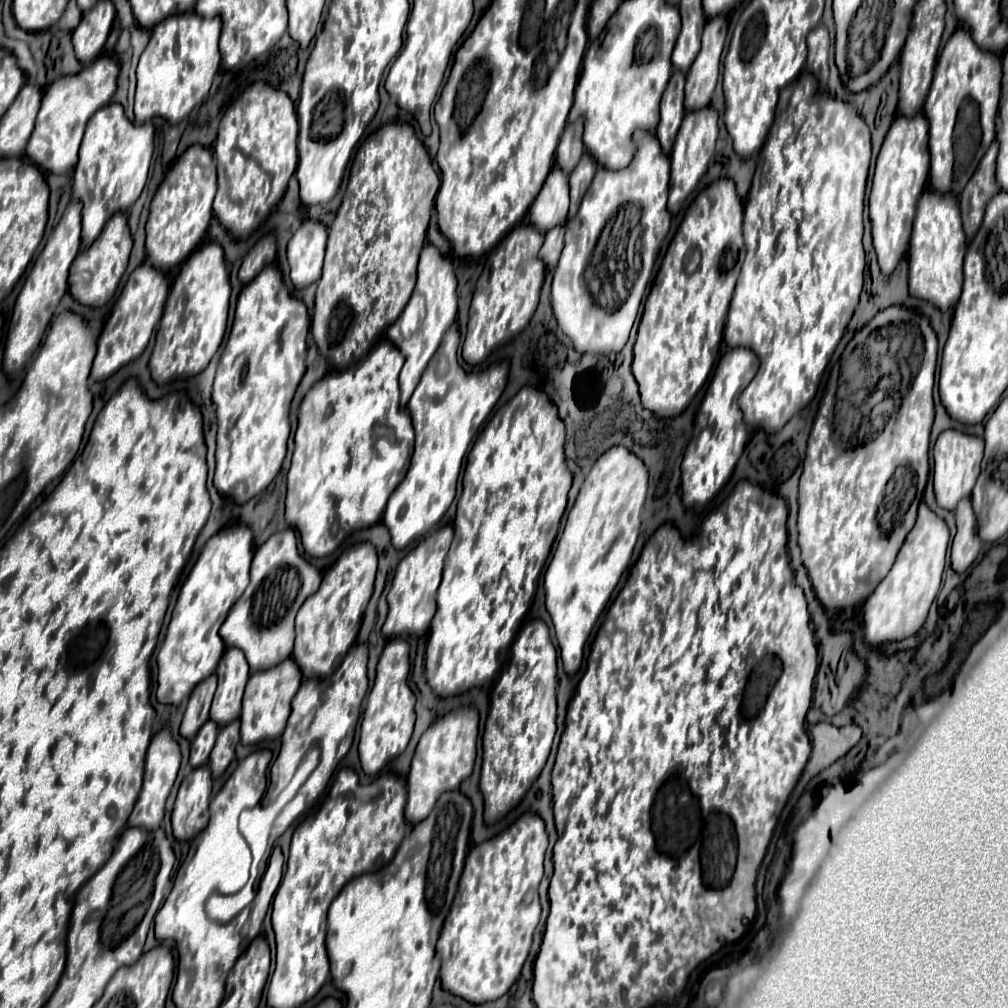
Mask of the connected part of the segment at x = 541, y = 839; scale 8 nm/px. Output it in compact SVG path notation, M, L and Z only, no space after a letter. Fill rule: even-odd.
M524 813L506 831L470 849L458 883L458 893L452 901L450 913L444 921L436 947L436 951L442 957L440 979L446 991L464 997L470 1003L486 1003L502 997L518 979L520 969L528 957L532 945L532 933L538 925L542 911L541 904L538 903L538 885L544 873L542 861L546 847L548 847L548 833L544 821L536 813L530 815Z

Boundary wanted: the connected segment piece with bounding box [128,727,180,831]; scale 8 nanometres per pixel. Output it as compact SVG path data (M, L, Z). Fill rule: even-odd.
M164 727L150 741L150 747L148 747L148 753L146 753L144 785L142 785L140 797L136 801L136 807L134 807L134 811L128 819L130 827L142 827L142 829L148 829L148 831L152 831L154 827L160 827L160 821L164 817L164 803L166 803L166 797L168 797L168 793L170 793L170 789L176 781L178 767L180 767L180 745L178 745L178 741L174 741L170 729Z

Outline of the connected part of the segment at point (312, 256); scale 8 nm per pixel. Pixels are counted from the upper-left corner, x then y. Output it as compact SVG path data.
M306 219L288 243L290 279L296 289L304 289L320 279L326 249L326 227L320 221Z

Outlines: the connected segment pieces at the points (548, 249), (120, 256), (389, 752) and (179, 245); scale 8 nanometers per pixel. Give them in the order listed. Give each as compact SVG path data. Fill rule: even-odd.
M564 223L546 231L546 241L540 249L540 255L548 267L554 267L558 263L562 247L564 247Z
M118 211L118 215L112 215L106 221L106 227L98 235L98 239L90 247L80 251L78 257L74 259L68 277L72 297L82 305L92 305L92 307L100 307L106 301L110 301L126 271L130 251L132 251L132 235L128 227L128 217L122 211Z
M392 637L386 643L380 663L378 663L374 687L370 689L370 693L366 697L366 707L364 707L362 725L360 725L358 751L360 751L362 769L368 775L376 775L388 761L398 757L406 749L406 745L412 737L412 729L414 729L416 720L414 710L416 697L408 684L410 674L408 651L410 651L410 647L402 637Z
M190 145L170 167L150 203L146 223L146 253L148 261L166 271L182 265L190 253L202 243L202 237L212 219L212 201L216 195L216 171L212 151L204 145Z

